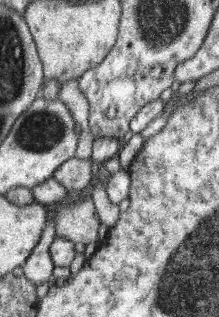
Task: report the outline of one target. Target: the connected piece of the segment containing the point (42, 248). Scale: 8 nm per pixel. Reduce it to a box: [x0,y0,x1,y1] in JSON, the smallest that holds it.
[22,214,57,285]

